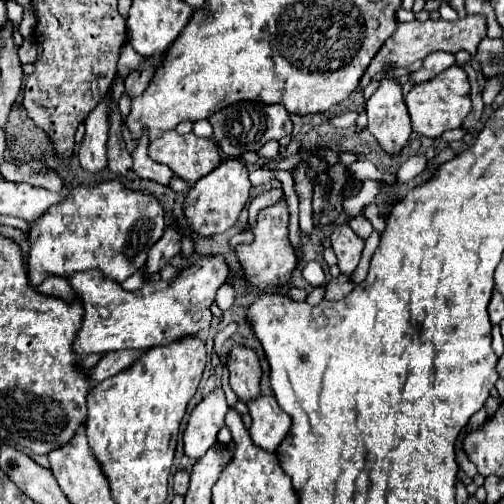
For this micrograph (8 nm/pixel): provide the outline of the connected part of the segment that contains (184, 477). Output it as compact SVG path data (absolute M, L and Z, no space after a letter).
M179 470L179 472L175 474L175 478L173 478L173 488L175 488L177 494L185 496L185 492L187 492L187 488L189 488L189 474L187 474L185 470Z

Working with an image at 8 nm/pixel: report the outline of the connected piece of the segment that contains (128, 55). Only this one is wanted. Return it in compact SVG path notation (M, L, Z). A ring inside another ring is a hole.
M125 44L123 46L123 52L119 56L119 62L117 62L117 74L121 74L125 78L131 70L135 70L135 68L141 66L141 60L143 58L129 44Z

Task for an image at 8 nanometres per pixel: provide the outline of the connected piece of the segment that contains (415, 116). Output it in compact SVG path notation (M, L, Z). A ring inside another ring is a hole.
M455 64L447 70L443 70L441 74L437 74L435 78L413 86L413 90L405 96L405 104L411 114L413 132L417 132L421 136L439 138L445 130L459 128L463 118L471 110L471 86L469 86L465 70Z

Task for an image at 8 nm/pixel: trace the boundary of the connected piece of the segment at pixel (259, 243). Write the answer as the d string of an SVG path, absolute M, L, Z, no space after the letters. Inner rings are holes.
M281 196L273 206L263 208L257 214L257 220L253 226L247 224L247 230L253 232L251 244L239 244L235 248L237 260L243 270L243 278L247 280L247 286L251 292L263 292L263 290L275 290L279 286L285 286L291 280L291 272L297 266L295 252L287 238L287 226L289 226L289 206L285 196Z

